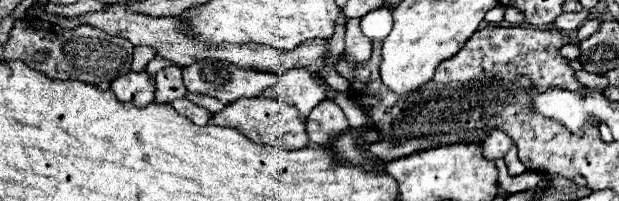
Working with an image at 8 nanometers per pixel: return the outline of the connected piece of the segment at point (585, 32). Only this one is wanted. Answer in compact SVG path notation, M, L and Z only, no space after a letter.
M590 18L590 20L586 20L584 24L582 24L582 28L578 28L578 40L582 42L582 40L586 40L586 38L590 38L596 30L600 28L600 22L596 20L596 18Z

